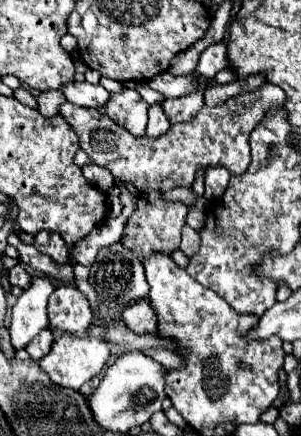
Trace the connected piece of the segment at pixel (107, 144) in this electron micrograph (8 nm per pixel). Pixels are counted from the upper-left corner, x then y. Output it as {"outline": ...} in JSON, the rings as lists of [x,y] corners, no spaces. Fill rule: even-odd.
{"outline":[[[267,82],[263,84],[263,88],[233,96],[221,106],[203,106],[195,120],[189,120],[187,124],[173,124],[155,140],[149,136],[131,136],[125,128],[117,126],[113,120],[99,114],[97,110],[75,106],[71,102],[61,104],[59,114],[77,132],[81,148],[87,152],[93,164],[107,168],[117,182],[121,182],[121,178],[125,182],[131,182],[143,194],[151,190],[167,192],[177,186],[191,188],[197,168],[207,170],[209,166],[223,166],[235,176],[247,172],[251,164],[249,134],[269,110],[283,108],[283,102],[285,92],[279,86]]]}

